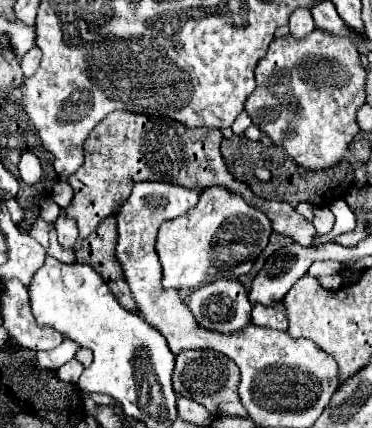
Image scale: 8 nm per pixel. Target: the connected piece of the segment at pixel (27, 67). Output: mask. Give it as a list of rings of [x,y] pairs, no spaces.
[[[32,48],[30,52],[26,52],[22,56],[22,60],[20,60],[20,66],[22,66],[22,72],[24,72],[26,78],[36,72],[38,64],[40,64],[40,50],[38,48]]]

